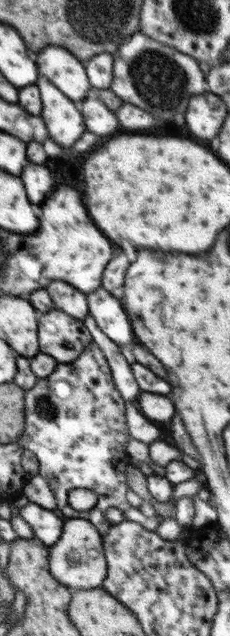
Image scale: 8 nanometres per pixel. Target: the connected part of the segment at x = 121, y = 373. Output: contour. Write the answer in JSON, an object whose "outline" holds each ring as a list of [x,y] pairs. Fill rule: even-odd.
{"outline":[[[90,314],[84,318],[88,330],[91,331],[94,344],[100,347],[101,351],[108,357],[108,362],[111,363],[112,374],[114,375],[115,386],[119,388],[120,394],[128,400],[128,402],[134,402],[141,393],[140,387],[132,374],[132,368],[128,364],[120,347],[115,342],[112,342],[96,324],[94,318]]]}

